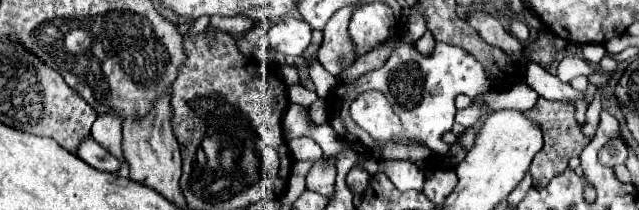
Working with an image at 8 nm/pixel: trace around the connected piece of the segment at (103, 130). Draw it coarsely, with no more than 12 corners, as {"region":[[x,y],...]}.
{"region":[[99,116],[91,136],[119,160],[117,176],[129,178],[121,150],[121,120]]}

